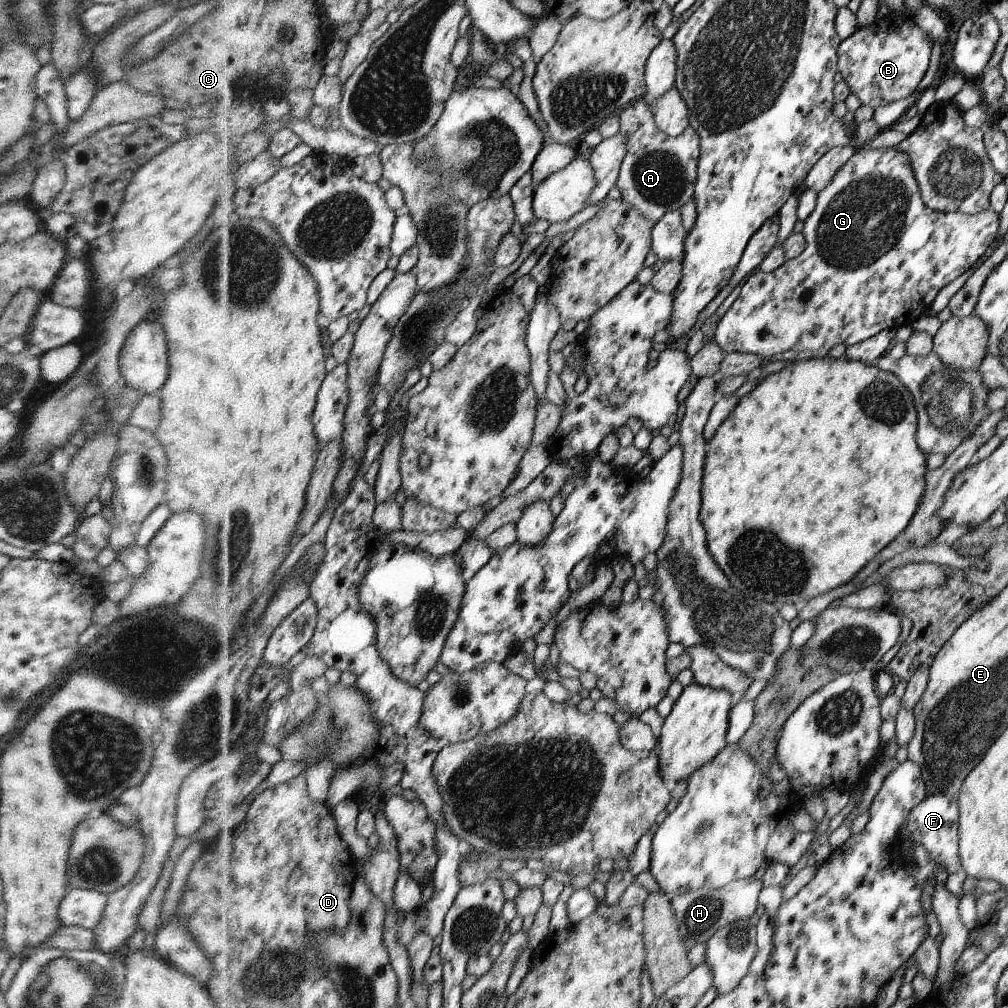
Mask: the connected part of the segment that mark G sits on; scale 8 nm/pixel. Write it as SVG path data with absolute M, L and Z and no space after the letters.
M857 147L854 156L834 174L832 184L828 184L828 188L824 188L820 194L817 194L816 208L804 222L804 230L801 233L806 238L804 252L797 258L784 262L773 272L763 272L758 269L752 273L742 284L740 296L730 306L724 318L720 320L718 328L714 332L713 340L725 354L734 352L751 353L752 355L762 356L764 362L766 360L769 362L782 360L782 362L796 363L797 361L825 358L829 355L830 350L838 344L857 345L860 342L867 341L868 338L875 337L882 330L898 330L902 326L912 325L918 318L928 314L936 294L944 286L948 286L952 280L962 276L986 252L986 248L994 242L996 232L998 232L998 214L991 207L972 215L959 211L939 212L931 210L923 202L914 168L906 154L902 154L894 147L872 148L872 150Z

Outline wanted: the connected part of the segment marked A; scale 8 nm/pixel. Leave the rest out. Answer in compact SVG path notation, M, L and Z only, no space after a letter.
M642 99L634 102L632 106L628 106L627 110L621 112L619 118L622 124L619 132L628 134L628 138L626 138L628 152L626 152L626 156L622 160L616 187L622 193L624 201L635 207L640 214L643 214L644 218L658 223L664 214L686 206L693 199L697 180L697 161L700 154L698 134L689 129L677 138L667 136L664 132L658 130L651 108L644 104Z

